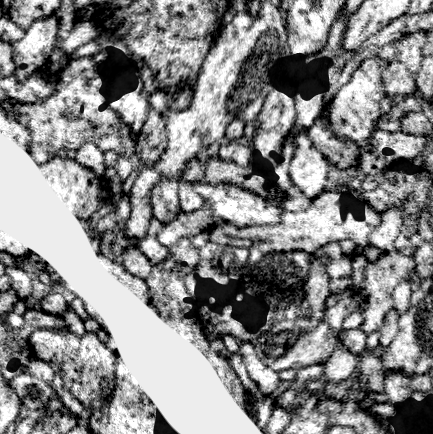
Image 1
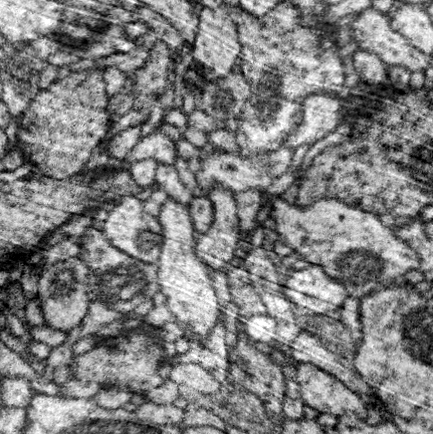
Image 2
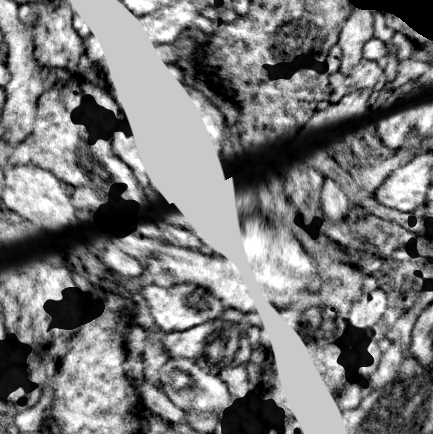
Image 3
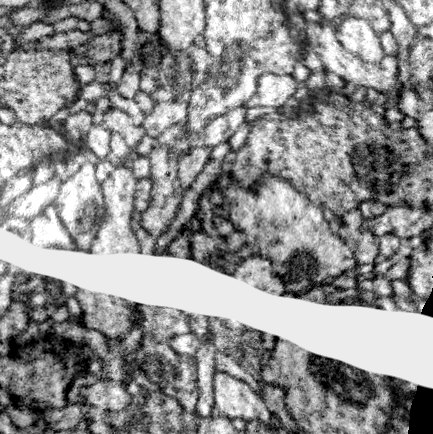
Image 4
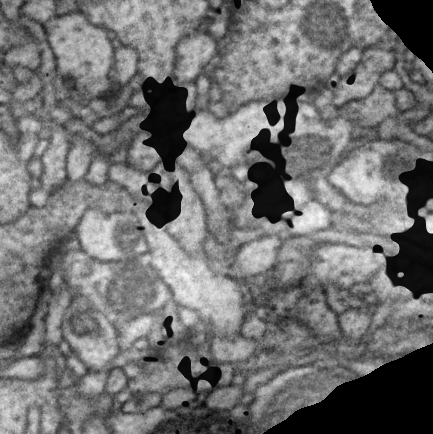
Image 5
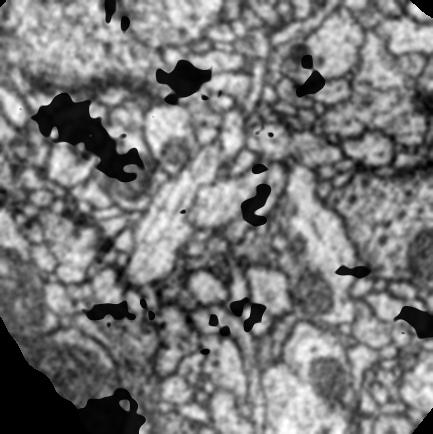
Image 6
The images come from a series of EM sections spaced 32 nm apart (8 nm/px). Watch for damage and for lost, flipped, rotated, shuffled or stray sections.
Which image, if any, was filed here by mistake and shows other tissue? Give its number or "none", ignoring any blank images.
none

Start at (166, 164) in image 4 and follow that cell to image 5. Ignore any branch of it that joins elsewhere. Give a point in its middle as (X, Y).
(187, 215)

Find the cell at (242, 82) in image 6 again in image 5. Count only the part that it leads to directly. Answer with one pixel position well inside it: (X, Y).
(79, 157)

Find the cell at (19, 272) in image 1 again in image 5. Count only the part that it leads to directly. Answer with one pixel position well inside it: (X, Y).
(25, 92)

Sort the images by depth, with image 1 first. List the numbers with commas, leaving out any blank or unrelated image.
1, 5, 6, 2, 3, 4

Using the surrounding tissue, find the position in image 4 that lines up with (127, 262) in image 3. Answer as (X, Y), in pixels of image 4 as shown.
(104, 145)

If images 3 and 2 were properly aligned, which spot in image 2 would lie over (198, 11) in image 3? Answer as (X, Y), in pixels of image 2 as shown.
(425, 74)

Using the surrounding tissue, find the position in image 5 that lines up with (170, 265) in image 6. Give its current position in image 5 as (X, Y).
(228, 281)

